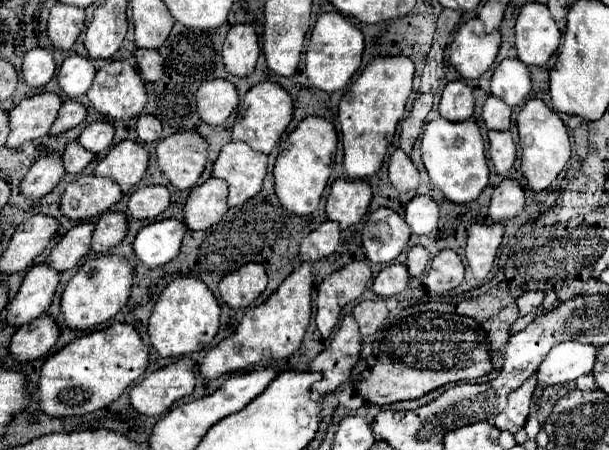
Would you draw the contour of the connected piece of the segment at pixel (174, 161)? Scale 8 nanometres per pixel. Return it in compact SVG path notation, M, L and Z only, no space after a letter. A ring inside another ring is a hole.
M195 131L173 133L159 141L157 163L177 189L191 189L209 159L209 143Z

